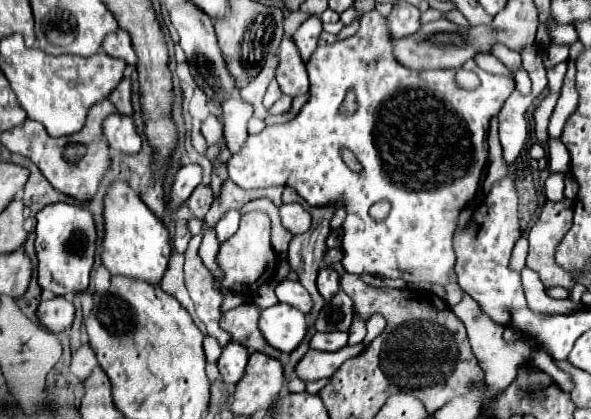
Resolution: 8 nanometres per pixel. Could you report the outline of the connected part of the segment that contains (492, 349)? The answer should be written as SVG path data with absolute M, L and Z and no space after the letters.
M467 294L465 298L453 306L453 312L461 318L461 322L465 324L467 328L467 336L469 336L469 342L471 342L471 348L473 348L473 354L477 356L479 362L483 362L483 368L485 368L485 382L487 382L487 396L485 400L497 400L499 392L503 392L515 378L517 378L517 370L519 370L519 364L525 364L529 362L529 356L531 356L531 346L527 342L513 342L513 344L507 344L503 340L503 326L501 324L493 324L489 318L485 318L485 314L477 308L477 302L471 300Z

